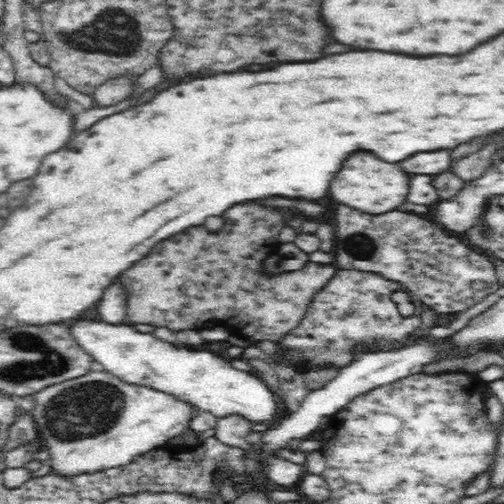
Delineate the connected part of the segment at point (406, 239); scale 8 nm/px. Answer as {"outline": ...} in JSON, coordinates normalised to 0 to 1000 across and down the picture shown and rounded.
{"outline":[[[667,405],[659,448],[667,460],[663,530],[746,542],[798,562],[837,603],[869,621],[921,619],[994,569],[964,506],[933,492],[917,472],[887,468],[843,429],[790,417],[738,429]]]}

